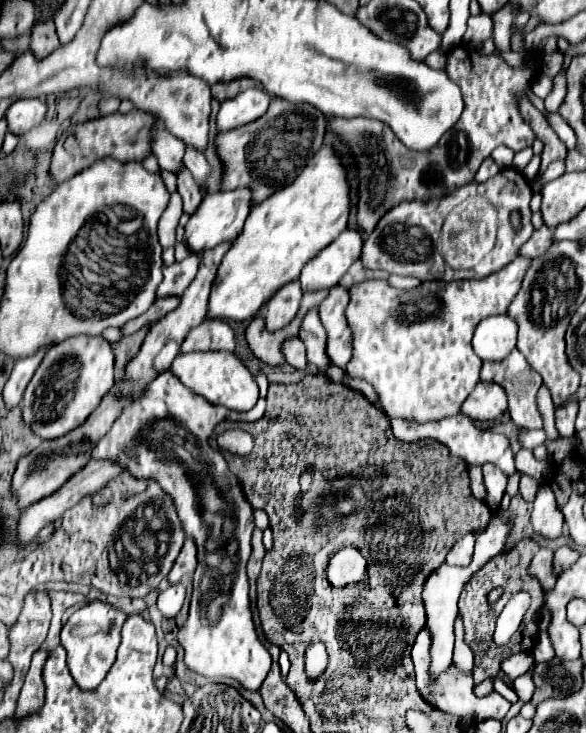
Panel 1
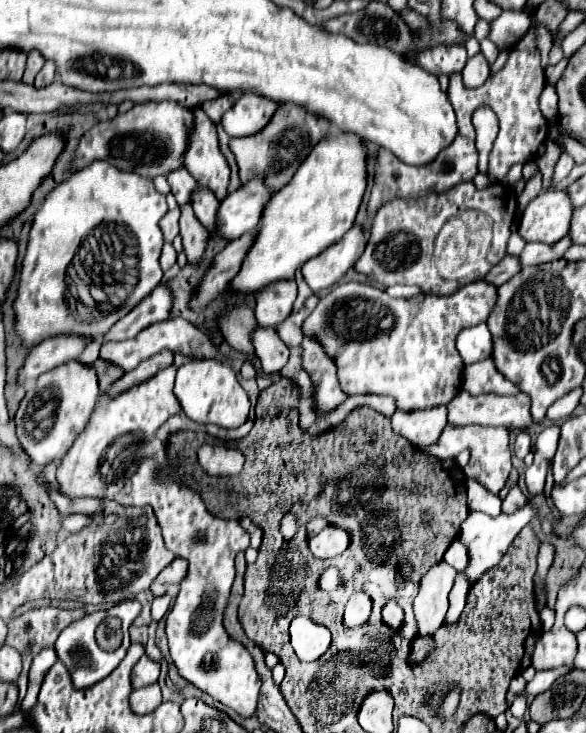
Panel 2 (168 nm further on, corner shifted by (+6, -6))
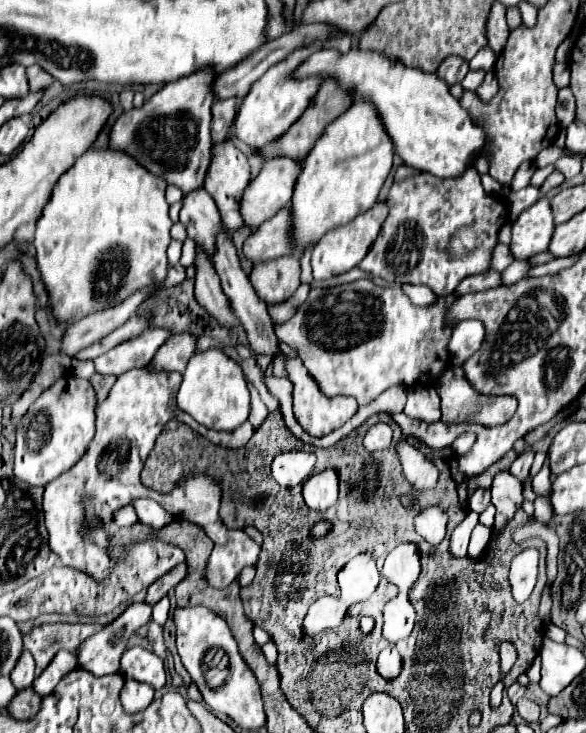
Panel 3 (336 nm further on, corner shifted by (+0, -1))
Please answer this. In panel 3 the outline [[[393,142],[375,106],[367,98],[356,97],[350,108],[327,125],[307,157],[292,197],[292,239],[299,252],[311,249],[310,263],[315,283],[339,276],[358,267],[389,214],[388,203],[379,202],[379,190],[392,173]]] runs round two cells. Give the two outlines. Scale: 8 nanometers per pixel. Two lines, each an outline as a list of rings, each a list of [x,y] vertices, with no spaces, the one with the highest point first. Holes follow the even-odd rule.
[[[356,97],[350,108],[327,125],[307,157],[292,197],[292,239],[299,252],[311,249],[325,234],[347,225],[378,201],[379,190],[392,173],[393,142],[375,106]]]
[[[377,201],[369,210],[359,213],[358,217],[353,218],[351,222],[347,222],[347,225],[338,226],[319,239],[311,247],[312,254],[310,257],[312,276],[315,283],[339,276],[352,268],[358,267],[361,260],[367,256],[375,239],[377,239],[377,235],[379,235],[388,214],[388,203],[386,201]]]

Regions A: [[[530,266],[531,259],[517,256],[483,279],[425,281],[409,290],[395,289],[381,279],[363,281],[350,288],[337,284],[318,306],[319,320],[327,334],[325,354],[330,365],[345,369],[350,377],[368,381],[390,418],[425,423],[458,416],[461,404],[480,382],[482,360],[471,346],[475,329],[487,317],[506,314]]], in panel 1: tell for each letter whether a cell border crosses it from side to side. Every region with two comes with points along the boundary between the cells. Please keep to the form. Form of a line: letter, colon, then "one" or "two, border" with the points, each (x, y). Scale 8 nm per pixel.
A: two, border (348, 288), (348, 301), (344, 309), (344, 317), (351, 335), (351, 355), (345, 368)

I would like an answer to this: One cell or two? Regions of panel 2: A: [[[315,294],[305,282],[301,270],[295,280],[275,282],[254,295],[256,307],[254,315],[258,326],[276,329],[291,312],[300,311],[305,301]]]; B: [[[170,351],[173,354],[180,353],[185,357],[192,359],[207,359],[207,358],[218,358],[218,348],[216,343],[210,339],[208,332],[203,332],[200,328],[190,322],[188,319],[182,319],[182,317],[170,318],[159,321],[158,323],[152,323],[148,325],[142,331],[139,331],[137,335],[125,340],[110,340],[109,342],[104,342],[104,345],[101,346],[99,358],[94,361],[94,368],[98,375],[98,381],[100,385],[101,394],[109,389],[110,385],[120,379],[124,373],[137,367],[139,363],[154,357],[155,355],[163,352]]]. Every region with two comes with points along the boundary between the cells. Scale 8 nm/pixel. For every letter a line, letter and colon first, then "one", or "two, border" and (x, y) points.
A: two, border (295, 280), (297, 296), (294, 300), (292, 311)
B: two, border (99, 358), (117, 364), (125, 372)

